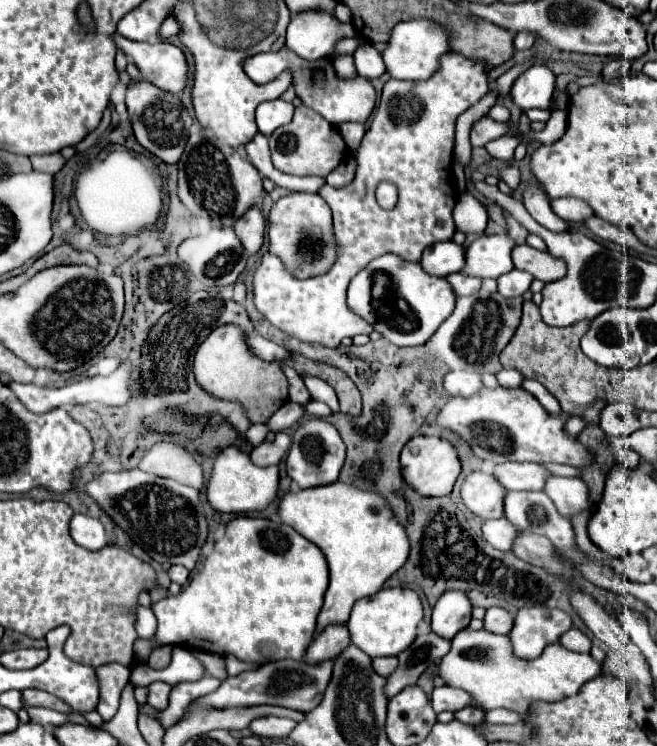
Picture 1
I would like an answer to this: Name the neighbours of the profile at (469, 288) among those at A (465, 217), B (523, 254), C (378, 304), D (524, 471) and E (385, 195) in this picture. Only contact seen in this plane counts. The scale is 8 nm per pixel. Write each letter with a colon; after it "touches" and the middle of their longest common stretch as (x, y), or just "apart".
A: apart
B: apart
C: touches (451, 288)
D: apart
E: apart

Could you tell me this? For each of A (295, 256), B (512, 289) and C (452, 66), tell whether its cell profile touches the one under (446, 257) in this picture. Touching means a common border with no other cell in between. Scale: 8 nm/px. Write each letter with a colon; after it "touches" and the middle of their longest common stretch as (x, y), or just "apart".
A: apart
B: apart
C: touches (432, 244)

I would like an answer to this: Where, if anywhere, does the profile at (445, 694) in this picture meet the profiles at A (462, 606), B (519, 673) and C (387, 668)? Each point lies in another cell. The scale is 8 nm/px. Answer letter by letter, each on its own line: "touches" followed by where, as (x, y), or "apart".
A: apart
B: touches (462, 690)
C: apart

